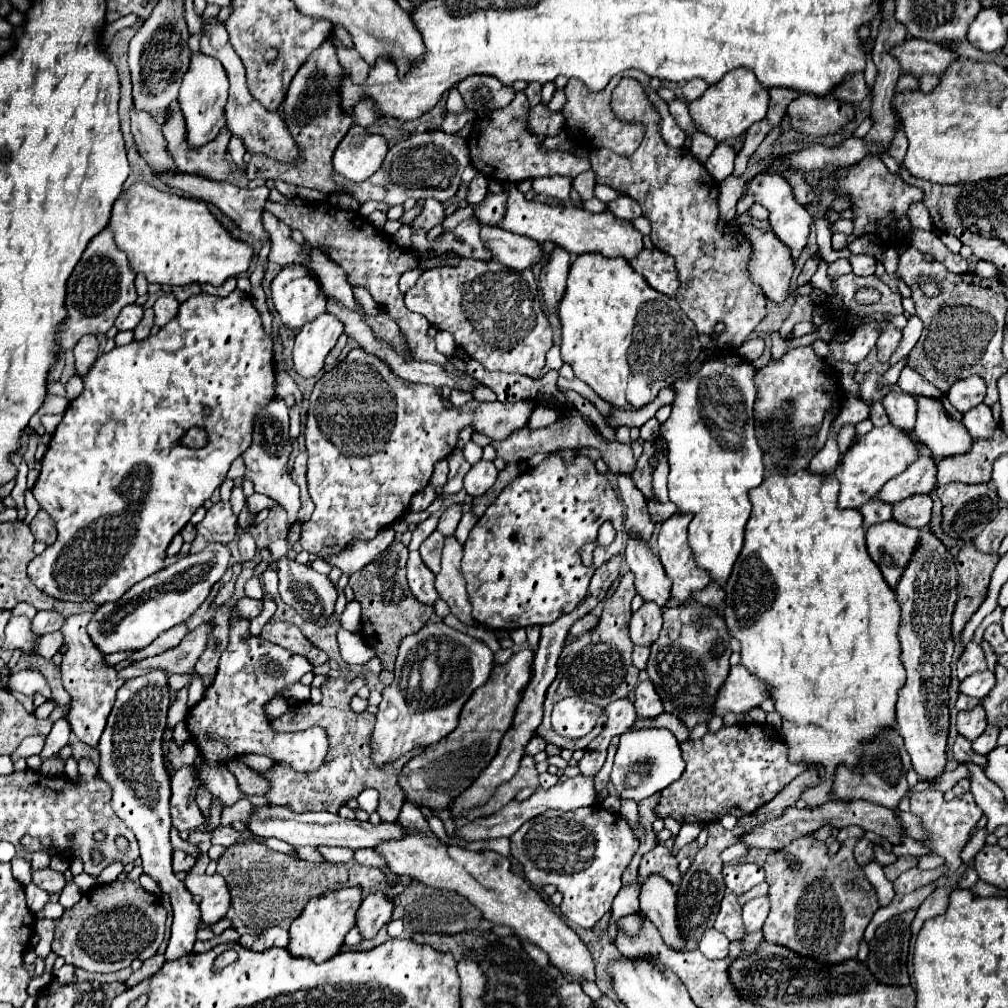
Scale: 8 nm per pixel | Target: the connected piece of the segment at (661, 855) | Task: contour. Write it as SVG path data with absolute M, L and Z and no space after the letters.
M659 843L653 851L643 855L643 859L641 859L639 881L645 879L645 875L651 875L651 873L663 875L673 885L679 883L679 879L681 879L681 873L679 873L679 867L677 867L677 859L671 855L671 851L663 843Z

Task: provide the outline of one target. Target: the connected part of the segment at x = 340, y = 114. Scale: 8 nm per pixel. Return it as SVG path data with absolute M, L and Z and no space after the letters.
M327 39L319 49L315 49L309 59L301 65L297 75L291 81L291 87L287 91L287 97L283 101L283 121L289 129L289 133L295 139L295 145L301 149L301 159L295 163L283 163L277 159L271 159L263 153L257 153L247 163L247 177L249 179L281 179L285 183L293 183L309 189L316 189L321 193L331 191L345 191L335 185L333 181L333 167L331 167L331 155L341 143L341 139L347 135L349 127L353 125L353 117L343 111L341 107L341 81L343 81L343 67L337 61L337 49Z

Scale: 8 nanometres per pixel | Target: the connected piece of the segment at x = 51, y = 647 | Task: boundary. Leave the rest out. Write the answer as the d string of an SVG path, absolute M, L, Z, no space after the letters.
M55 631L41 635L34 646L34 651L50 660L63 645L63 635L60 631Z

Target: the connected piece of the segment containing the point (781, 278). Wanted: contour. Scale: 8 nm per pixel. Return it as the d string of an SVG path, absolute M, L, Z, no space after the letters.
M753 225L741 227L751 245L751 259L747 263L749 277L763 293L781 303L789 293L789 279L793 275L793 259L789 247L773 233L773 229L757 229Z

